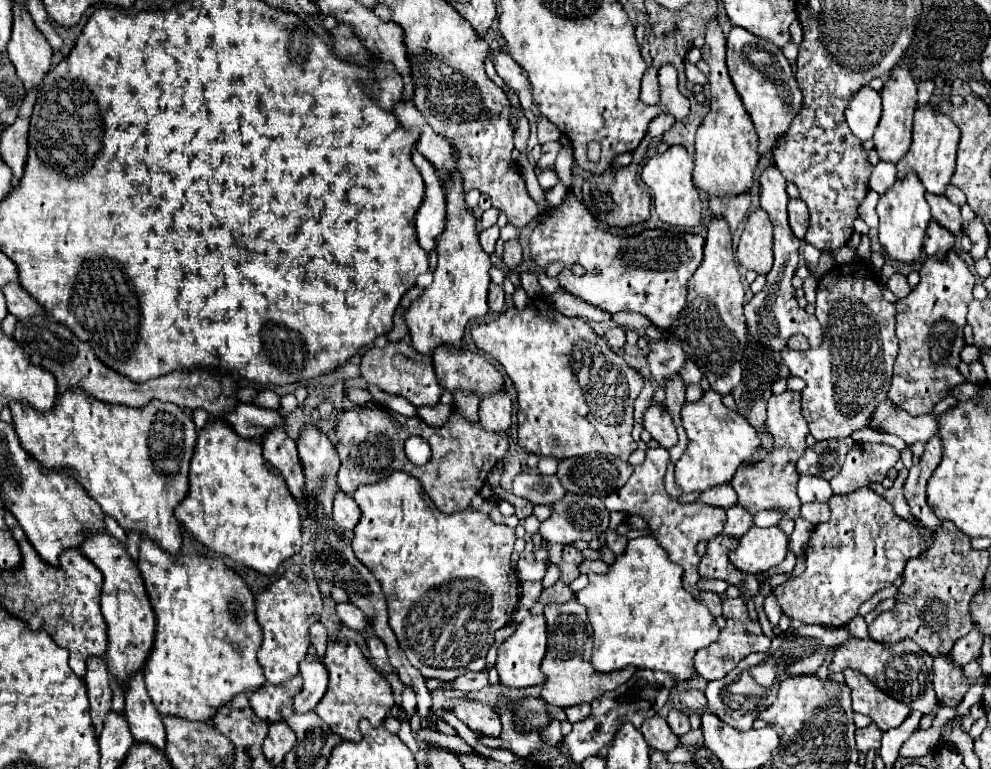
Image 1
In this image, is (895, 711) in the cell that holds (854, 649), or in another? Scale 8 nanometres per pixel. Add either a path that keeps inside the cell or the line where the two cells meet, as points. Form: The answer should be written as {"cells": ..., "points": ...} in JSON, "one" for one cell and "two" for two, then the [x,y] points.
{"cells":"two","points":[[843,673],[846,669],[861,672],[883,692],[886,692],[891,698],[903,702],[912,711]]}

